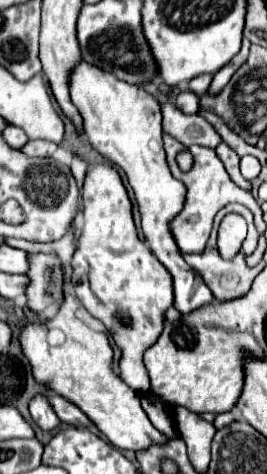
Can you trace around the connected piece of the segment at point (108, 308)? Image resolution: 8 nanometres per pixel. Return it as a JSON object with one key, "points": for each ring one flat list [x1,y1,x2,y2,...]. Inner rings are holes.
{"points":[[109,164,91,166,83,186,83,228,71,260,73,286,87,312,101,320,121,348,121,378,145,394,149,376,143,366,145,350,161,334,165,310,173,306,171,276,153,252,139,240,131,202,117,170]]}

